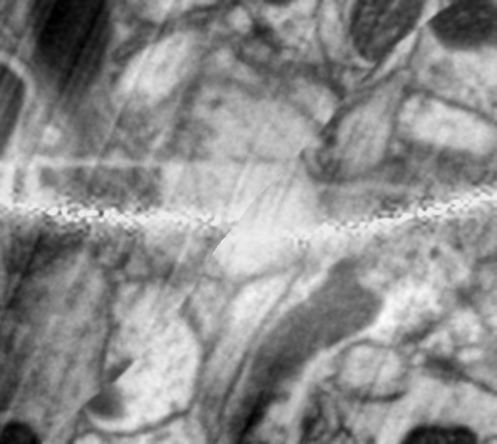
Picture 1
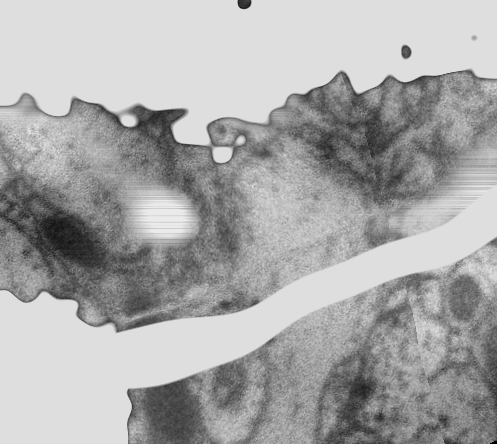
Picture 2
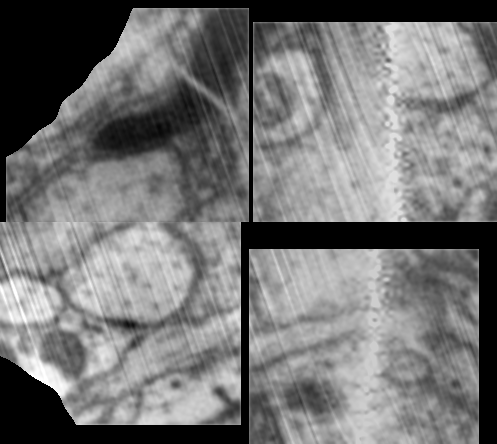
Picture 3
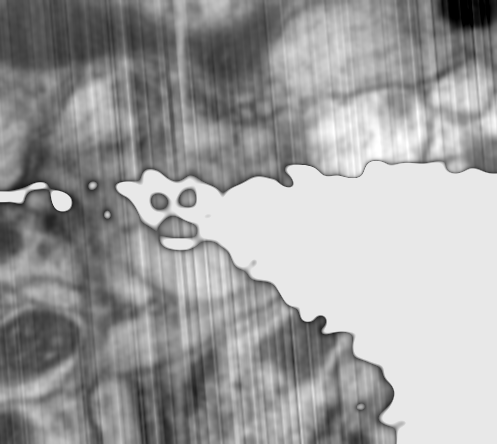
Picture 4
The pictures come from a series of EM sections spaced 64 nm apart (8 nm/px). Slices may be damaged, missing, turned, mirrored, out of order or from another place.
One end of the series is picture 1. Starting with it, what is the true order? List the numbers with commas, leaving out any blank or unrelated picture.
1, 4, 3, 2

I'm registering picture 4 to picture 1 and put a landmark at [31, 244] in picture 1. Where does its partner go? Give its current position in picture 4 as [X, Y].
[263, 16]

